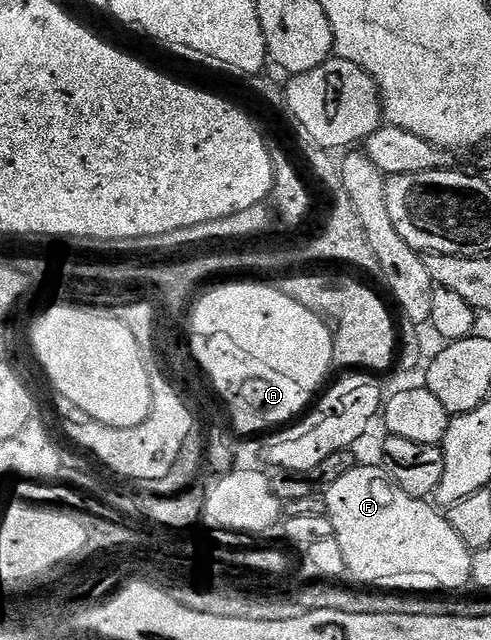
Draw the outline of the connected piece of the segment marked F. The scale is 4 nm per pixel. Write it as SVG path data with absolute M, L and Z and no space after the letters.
M356 464L348 472L344 472L344 476L340 476L340 480L336 480L325 491L326 500L325 517L330 518L330 526L332 529L332 537L338 542L338 547L344 552L344 560L346 561L346 569L351 575L355 574L359 578L359 583L365 584L370 588L385 588L390 592L458 592L461 586L469 587L471 585L470 573L472 572L473 553L464 544L464 540L460 540L460 536L456 536L456 532L452 528L452 524L443 516L429 501L414 498L408 492L404 492L394 479L386 473L385 469L374 466L362 466Z

